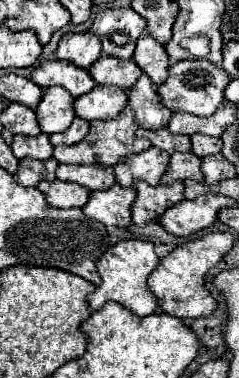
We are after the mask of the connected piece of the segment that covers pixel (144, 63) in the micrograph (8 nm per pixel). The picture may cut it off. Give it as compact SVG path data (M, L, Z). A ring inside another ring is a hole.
M150 35L140 37L140 41L136 43L134 61L136 61L136 65L138 65L156 85L162 85L162 83L166 81L166 77L168 77L168 65L170 65L168 53L166 53L166 49L164 49L156 39L152 39Z

